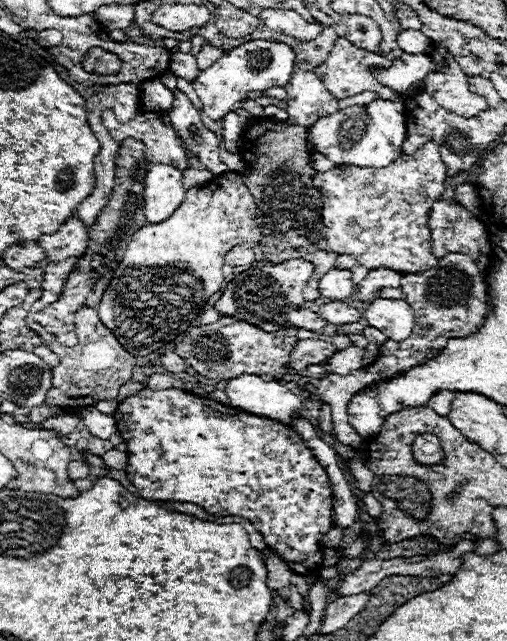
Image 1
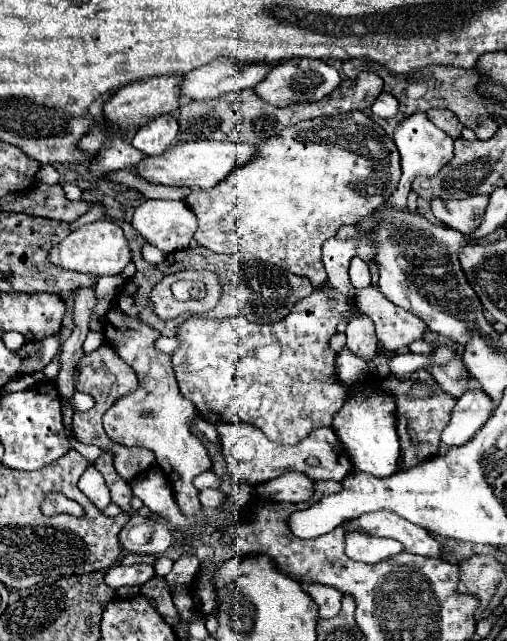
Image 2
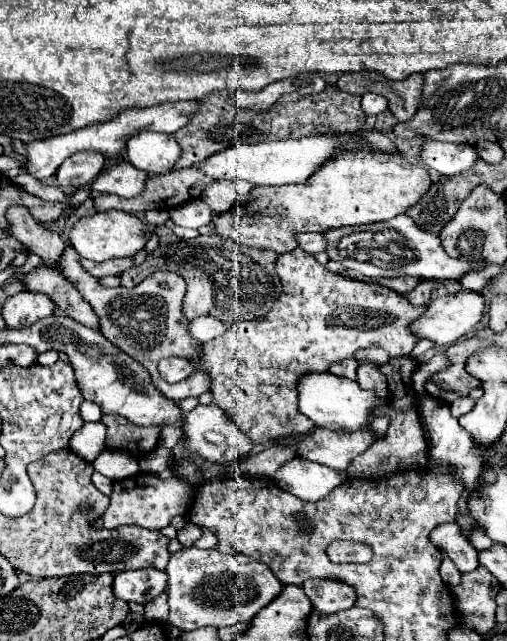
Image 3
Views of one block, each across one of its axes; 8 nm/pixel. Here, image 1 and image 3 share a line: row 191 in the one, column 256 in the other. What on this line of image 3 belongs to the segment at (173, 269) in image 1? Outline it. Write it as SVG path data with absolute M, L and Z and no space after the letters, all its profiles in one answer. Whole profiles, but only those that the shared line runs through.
M346 148L332 162L322 166L310 176L306 184L288 184L288 186L256 186L252 198L246 206L236 206L220 216L214 216L216 232L228 236L250 248L268 248L278 254L294 250L296 232L322 232L338 226L356 226L370 222L384 222L396 214L404 214L412 208L432 186L430 174L422 166L414 166L404 156L390 156L382 152L370 152L364 148Z

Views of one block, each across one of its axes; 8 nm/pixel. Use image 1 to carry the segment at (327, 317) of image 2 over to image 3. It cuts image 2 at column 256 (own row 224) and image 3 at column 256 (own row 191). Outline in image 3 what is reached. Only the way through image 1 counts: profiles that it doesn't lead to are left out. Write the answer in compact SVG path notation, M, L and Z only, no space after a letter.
M296 248L278 254L276 274L282 282L282 294L274 302L268 316L262 320L236 322L228 326L226 334L202 344L200 364L210 372L214 392L214 404L220 406L226 416L254 442L254 444L274 444L278 438L290 436L294 432L310 432L314 428L304 414L296 408L296 382L308 372L326 372L332 362L350 358L360 348L380 346L390 356L410 356L412 348L420 338L412 334L410 324L424 314L426 306L412 306L402 294L366 282L356 282L334 272L328 272L322 264L314 260L312 254Z

